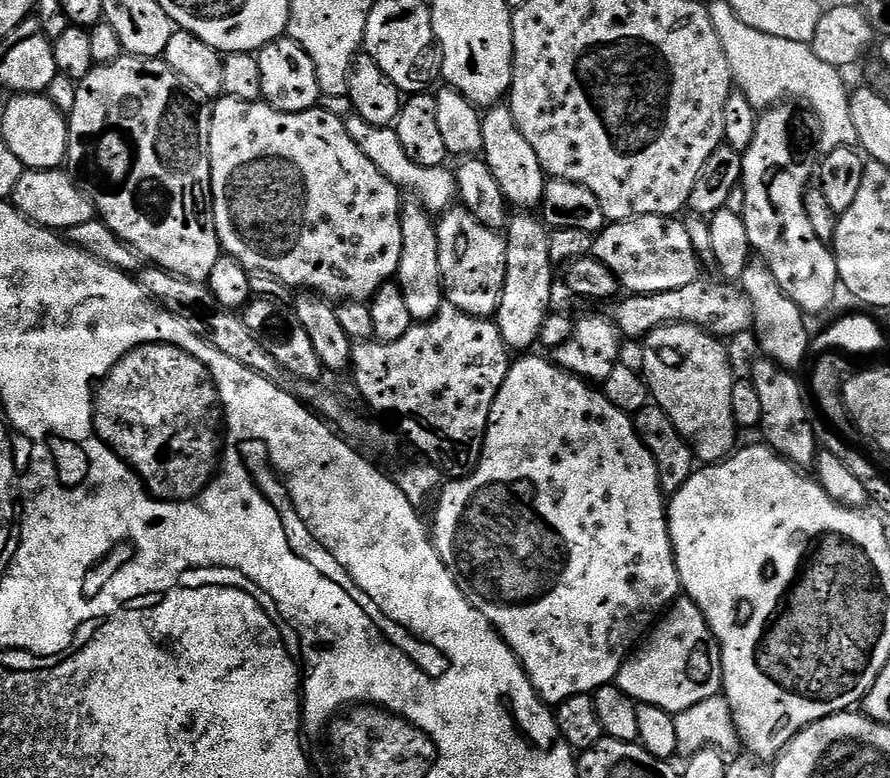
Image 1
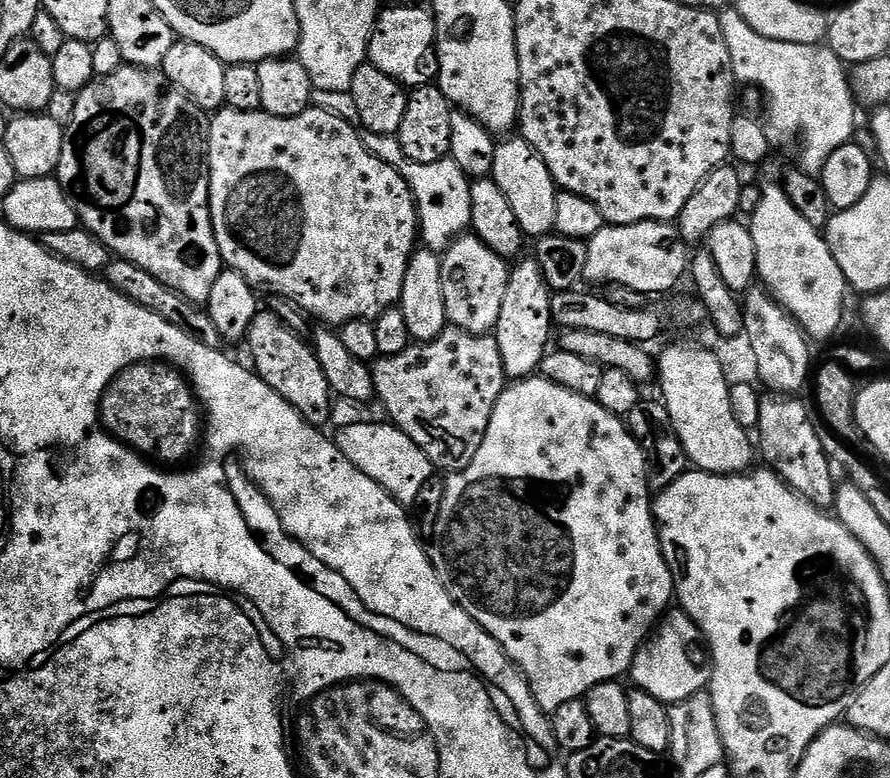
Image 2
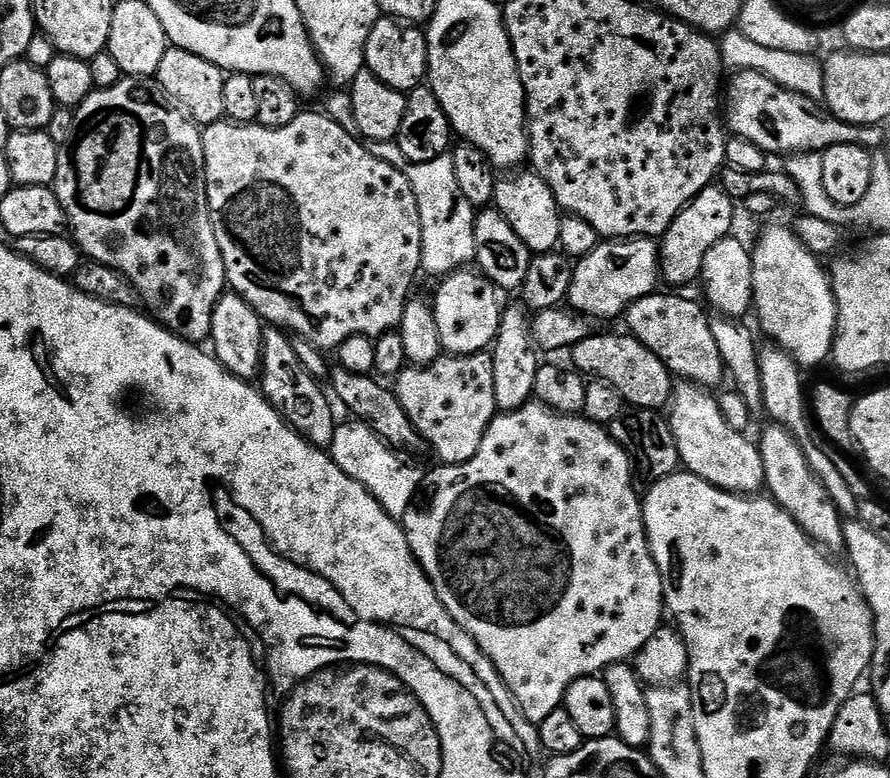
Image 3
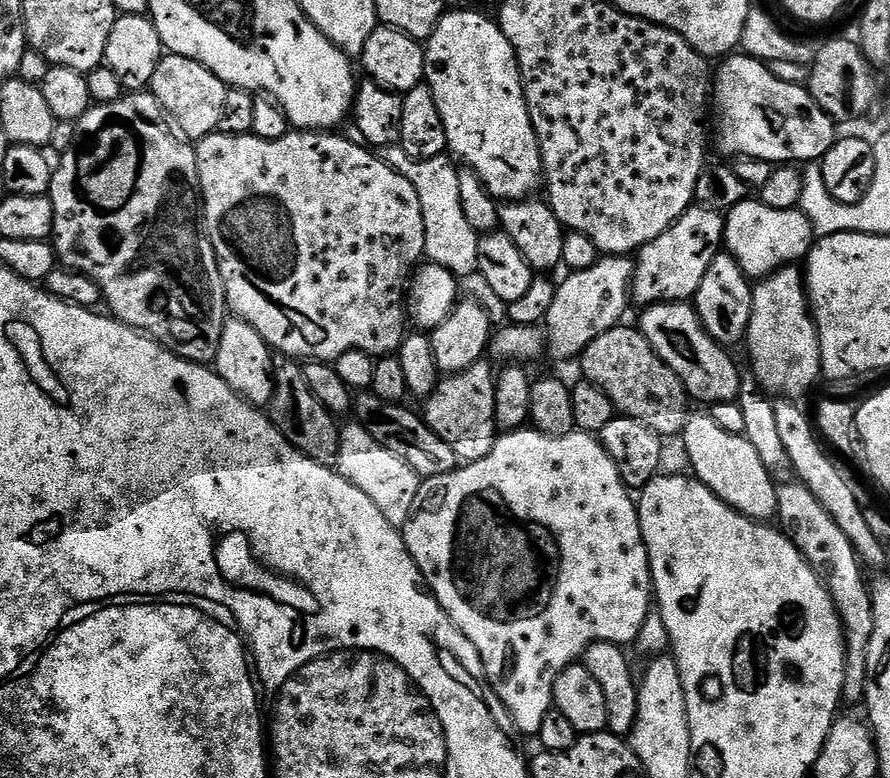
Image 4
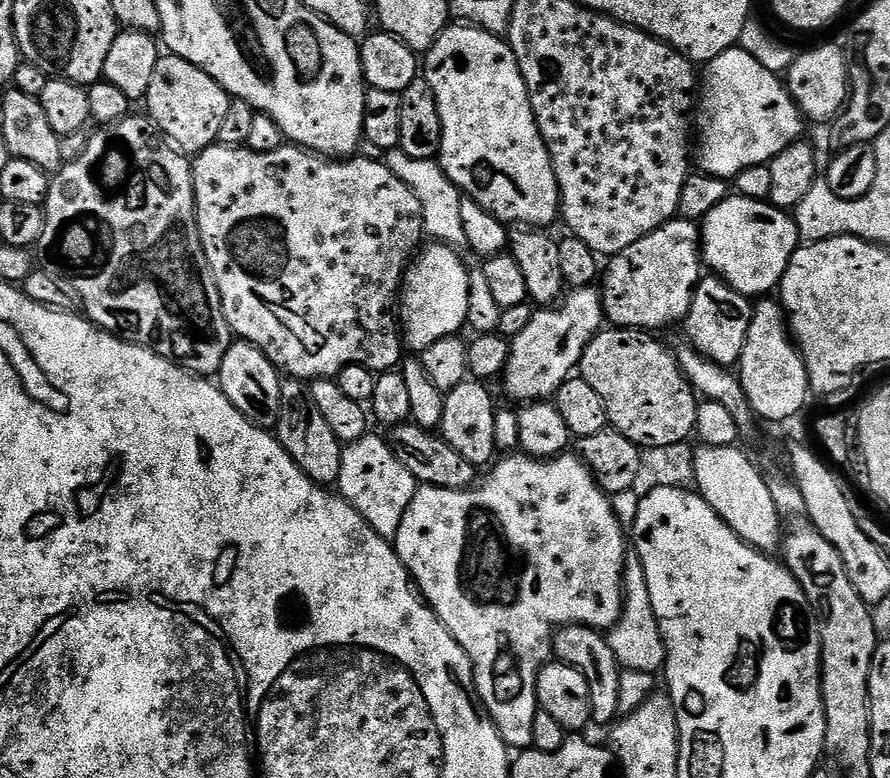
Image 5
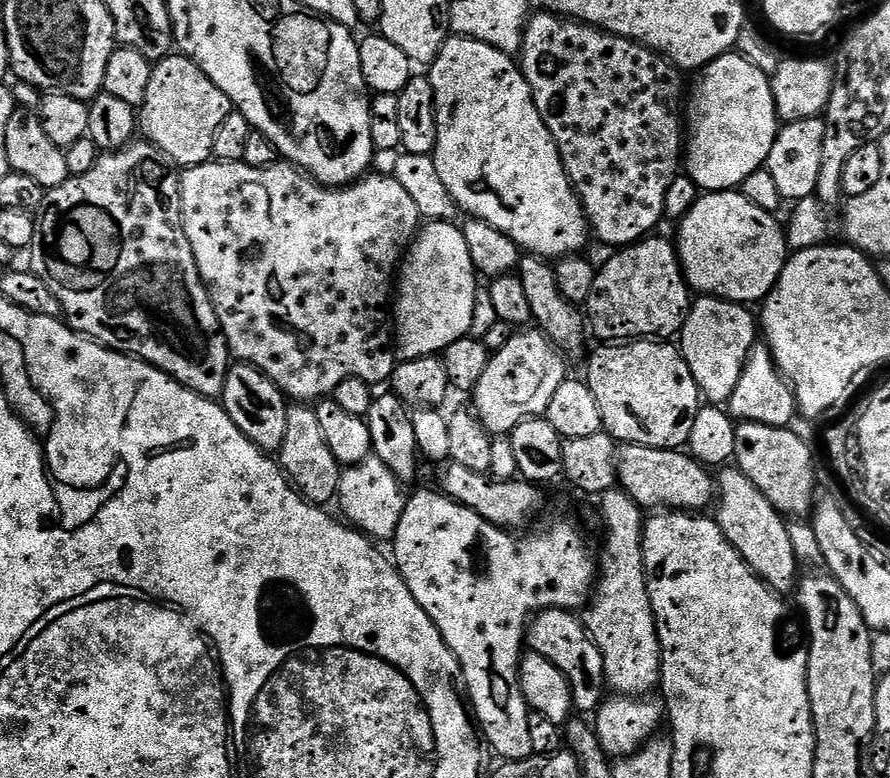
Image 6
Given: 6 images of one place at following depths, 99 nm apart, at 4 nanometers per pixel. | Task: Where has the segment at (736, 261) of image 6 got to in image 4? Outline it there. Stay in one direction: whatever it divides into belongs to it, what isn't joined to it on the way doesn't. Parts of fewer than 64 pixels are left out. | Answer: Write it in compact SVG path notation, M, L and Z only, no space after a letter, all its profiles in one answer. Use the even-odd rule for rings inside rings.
M749 198L727 209L724 218L723 247L736 259L744 275L756 282L779 268L803 261L816 239L812 220L799 207L774 210L759 198Z

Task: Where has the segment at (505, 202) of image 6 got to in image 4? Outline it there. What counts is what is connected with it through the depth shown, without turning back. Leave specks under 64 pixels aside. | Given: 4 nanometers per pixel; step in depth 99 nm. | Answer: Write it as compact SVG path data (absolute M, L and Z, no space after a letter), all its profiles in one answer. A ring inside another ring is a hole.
M445 11L424 48L424 80L434 94L434 102L438 102L442 126L446 126L447 151L463 167L472 168L497 201L511 202L531 197L535 193L532 191L541 187L544 167L514 50L493 17L491 20L480 12L452 11Z

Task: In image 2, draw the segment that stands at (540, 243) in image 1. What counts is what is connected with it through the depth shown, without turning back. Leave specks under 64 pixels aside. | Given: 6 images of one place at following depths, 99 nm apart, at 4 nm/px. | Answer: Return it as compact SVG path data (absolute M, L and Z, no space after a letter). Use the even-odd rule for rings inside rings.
M521 259L515 265L517 268L513 267L508 273L506 298L502 298L502 314L498 314L498 322L494 329L498 350L502 354L504 375L512 382L537 375L540 363L544 361L550 348L548 339L551 338L552 332L554 333L553 293L545 282L542 270L535 259L523 260Z

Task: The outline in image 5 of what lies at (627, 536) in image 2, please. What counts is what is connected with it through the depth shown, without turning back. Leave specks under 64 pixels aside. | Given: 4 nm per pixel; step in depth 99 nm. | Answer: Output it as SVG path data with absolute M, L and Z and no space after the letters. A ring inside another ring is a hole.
M508 454L500 459L491 465L492 473L485 480L483 477L479 483L470 488L439 488L420 484L413 501L402 515L402 522L394 539L394 547L398 558L412 577L419 595L443 622L446 630L450 630L458 646L466 650L474 670L476 693L480 695L484 708L498 726L504 743L509 749L523 750L532 747L534 714L538 710L536 683L545 664L553 659L552 637L559 628L565 628L567 624L584 624L587 628L607 630L620 621L620 614L624 610L624 566L630 555L630 548L626 543L625 525L616 517L608 493L600 489L598 482L592 476L592 471L584 465L579 455L565 454L553 456L551 460L537 460L535 456Z

